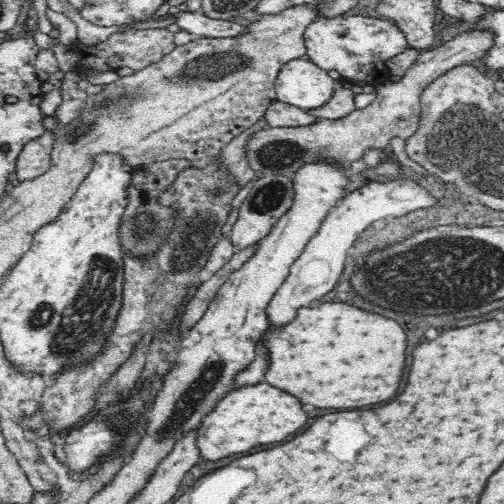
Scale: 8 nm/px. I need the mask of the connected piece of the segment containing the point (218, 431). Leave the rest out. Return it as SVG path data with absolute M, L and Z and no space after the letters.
M256 384L228 392L228 396L222 398L216 408L203 418L197 428L196 442L200 456L206 460L220 460L230 454L248 452L260 444L286 440L304 424L306 412L292 394L268 384Z

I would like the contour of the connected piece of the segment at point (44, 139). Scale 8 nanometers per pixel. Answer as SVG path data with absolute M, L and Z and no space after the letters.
M46 129L41 137L30 141L20 151L15 166L15 173L20 182L33 180L48 171L56 135L50 129Z

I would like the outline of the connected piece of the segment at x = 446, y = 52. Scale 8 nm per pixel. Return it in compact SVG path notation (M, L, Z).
M470 30L466 31L450 41L445 42L442 46L434 47L429 51L420 53L417 60L407 69L398 82L380 83L375 86L376 98L374 101L362 109L353 110L348 116L336 120L319 119L314 124L299 127L266 127L249 136L246 145L246 158L250 169L256 175L263 177L266 175L284 175L292 177L296 170L306 163L314 161L330 161L336 163L336 166L342 167L345 172L350 173L350 164L359 158L362 158L364 150L367 148L376 148L383 150L390 146L390 139L394 136L398 138L410 138L419 126L421 111L420 95L422 91L442 74L446 74L454 67L460 67L470 60L480 60L491 49L494 44L493 32L489 30Z

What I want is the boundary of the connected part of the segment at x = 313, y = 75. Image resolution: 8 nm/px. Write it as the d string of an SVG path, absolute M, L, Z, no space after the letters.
M294 59L280 69L275 91L278 101L307 111L325 105L339 83L309 60Z

